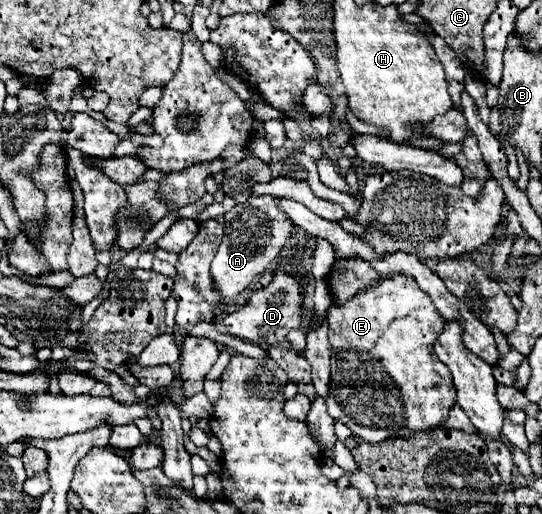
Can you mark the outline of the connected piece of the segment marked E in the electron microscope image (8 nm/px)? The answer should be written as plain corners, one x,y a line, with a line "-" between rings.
389,276
359,296
343,304
333,304
327,310
327,320
333,352
343,350
343,366
333,366
327,410
343,408
343,424
351,428
353,436
359,436
369,444
379,444
387,438
409,438
415,432
429,432
431,428
445,426
447,414
457,400
451,372
433,350
437,332
443,332
445,320
433,306
431,296
423,292
411,276

